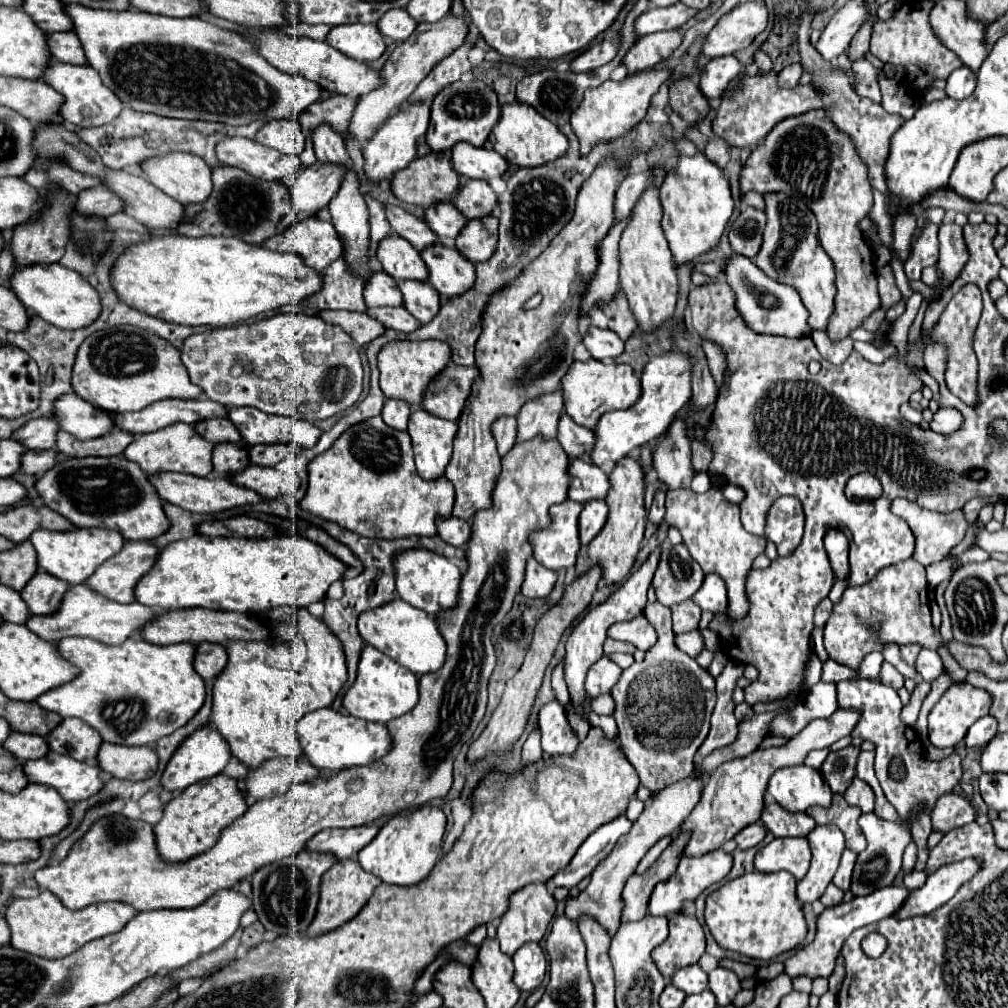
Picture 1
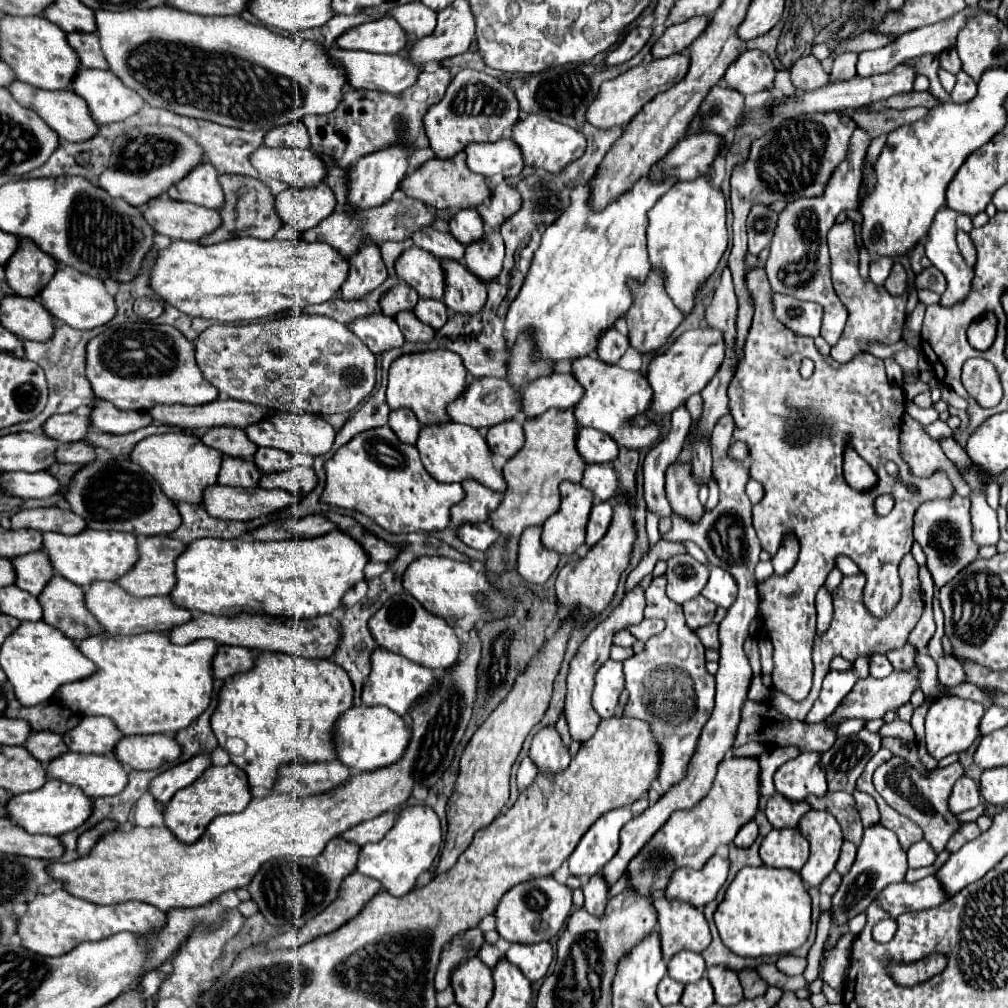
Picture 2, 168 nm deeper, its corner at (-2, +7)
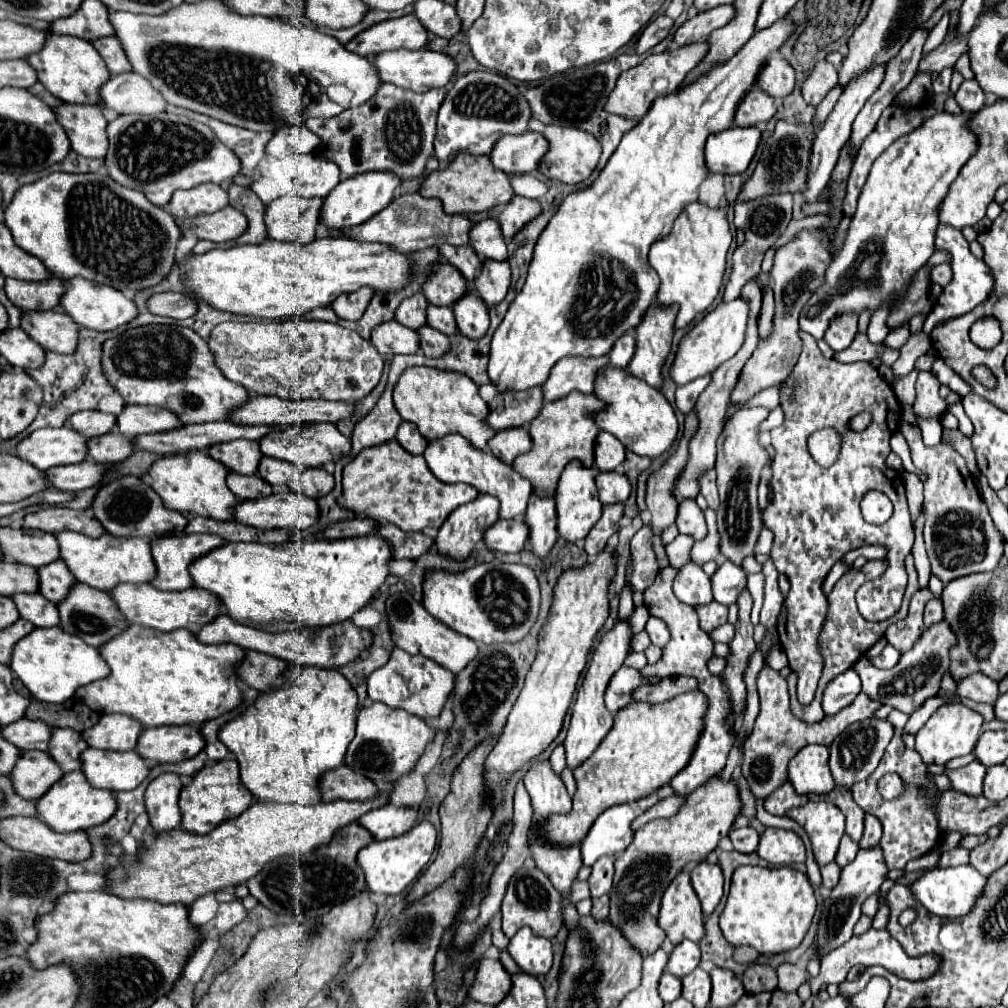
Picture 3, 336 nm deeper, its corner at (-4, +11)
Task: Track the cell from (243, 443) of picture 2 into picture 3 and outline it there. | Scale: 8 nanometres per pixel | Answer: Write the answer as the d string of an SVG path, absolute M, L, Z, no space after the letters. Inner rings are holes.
M234 440L222 446L212 446L208 454L220 464L224 464L228 470L242 476L256 474L262 458L258 442L252 442L252 440Z

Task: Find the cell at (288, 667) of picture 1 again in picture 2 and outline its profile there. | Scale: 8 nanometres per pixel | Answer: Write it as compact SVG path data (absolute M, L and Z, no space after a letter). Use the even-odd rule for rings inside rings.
M260 650L252 670L246 670L244 674L234 674L220 688L218 706L212 714L212 730L218 738L218 744L229 752L230 760L246 772L250 786L272 788L280 764L324 762L336 758L332 750L334 722L344 710L352 706L352 696L354 688L346 670L340 670L340 666L332 662L332 658L312 660Z

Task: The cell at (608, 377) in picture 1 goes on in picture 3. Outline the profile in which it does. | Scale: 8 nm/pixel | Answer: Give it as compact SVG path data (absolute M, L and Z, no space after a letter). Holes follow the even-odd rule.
M608 368L606 372L600 374L596 382L596 392L600 400L608 404L608 410L600 412L596 416L596 424L604 430L614 434L630 452L638 456L648 456L648 458L658 458L666 454L672 444L678 438L678 420L668 404L668 400L662 396L660 390L648 386L646 382L632 378L626 370L618 368Z

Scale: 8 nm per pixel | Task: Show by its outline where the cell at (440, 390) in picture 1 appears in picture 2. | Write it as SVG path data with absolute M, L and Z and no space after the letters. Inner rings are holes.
M474 378L474 382L466 384L464 394L460 394L462 398L452 400L452 404L448 404L448 416L454 422L462 422L468 424L472 428L490 428L498 422L516 418L520 414L520 394L516 394L512 390L512 386L508 384L506 378Z

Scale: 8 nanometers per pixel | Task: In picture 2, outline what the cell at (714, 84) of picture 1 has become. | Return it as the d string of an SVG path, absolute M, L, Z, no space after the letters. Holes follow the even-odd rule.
M744 50L732 66L728 66L724 78L728 88L740 94L754 94L772 88L774 64L766 52Z

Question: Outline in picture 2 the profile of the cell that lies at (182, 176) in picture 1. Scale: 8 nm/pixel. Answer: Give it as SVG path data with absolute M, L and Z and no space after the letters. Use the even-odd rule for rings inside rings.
M202 162L200 166L192 168L182 182L176 182L166 192L172 200L192 202L204 208L222 208L224 192L218 184L218 172L210 162Z

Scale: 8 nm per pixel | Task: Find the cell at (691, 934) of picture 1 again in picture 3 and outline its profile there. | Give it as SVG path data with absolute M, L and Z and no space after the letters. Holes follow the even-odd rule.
M682 870L666 888L658 924L672 944L686 938L698 942L704 936L704 916L700 910L700 900L692 890L688 870Z

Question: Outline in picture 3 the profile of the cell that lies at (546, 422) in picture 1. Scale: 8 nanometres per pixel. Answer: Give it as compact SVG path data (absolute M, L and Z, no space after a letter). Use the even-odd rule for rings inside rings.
M608 356L602 358L562 358L562 362L556 362L550 378L542 386L544 400L554 402L558 398L564 398L572 390L578 390L582 394L594 394L596 378L602 370L606 370L610 364Z

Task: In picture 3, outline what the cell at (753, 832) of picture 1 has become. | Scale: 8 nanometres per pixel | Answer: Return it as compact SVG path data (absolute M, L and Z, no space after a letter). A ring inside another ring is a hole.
M744 826L744 828L734 828L730 832L730 840L734 844L734 850L738 850L742 854L750 854L750 852L756 852L760 838L752 826Z

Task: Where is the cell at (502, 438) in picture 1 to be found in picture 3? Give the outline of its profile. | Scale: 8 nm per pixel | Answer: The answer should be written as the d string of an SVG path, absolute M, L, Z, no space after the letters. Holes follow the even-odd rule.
M510 428L510 430L500 430L496 432L496 436L488 442L490 452L506 462L512 464L514 458L522 452L528 452L532 448L532 438L524 428Z

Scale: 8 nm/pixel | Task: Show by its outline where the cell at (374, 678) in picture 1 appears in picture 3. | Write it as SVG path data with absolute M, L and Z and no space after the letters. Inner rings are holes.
M396 648L388 664L384 664L382 668L370 674L368 696L374 702L382 702L392 708L404 708L410 714L416 714L420 718L434 718L440 716L440 712L444 710L444 704L452 694L454 686L456 686L456 676L446 668L442 668L440 664L432 662L430 658L412 656Z

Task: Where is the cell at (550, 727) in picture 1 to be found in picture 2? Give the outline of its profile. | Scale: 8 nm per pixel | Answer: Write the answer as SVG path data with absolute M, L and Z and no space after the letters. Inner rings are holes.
M556 726L542 728L530 746L530 758L536 762L538 772L560 772L570 764L570 750L562 742Z

